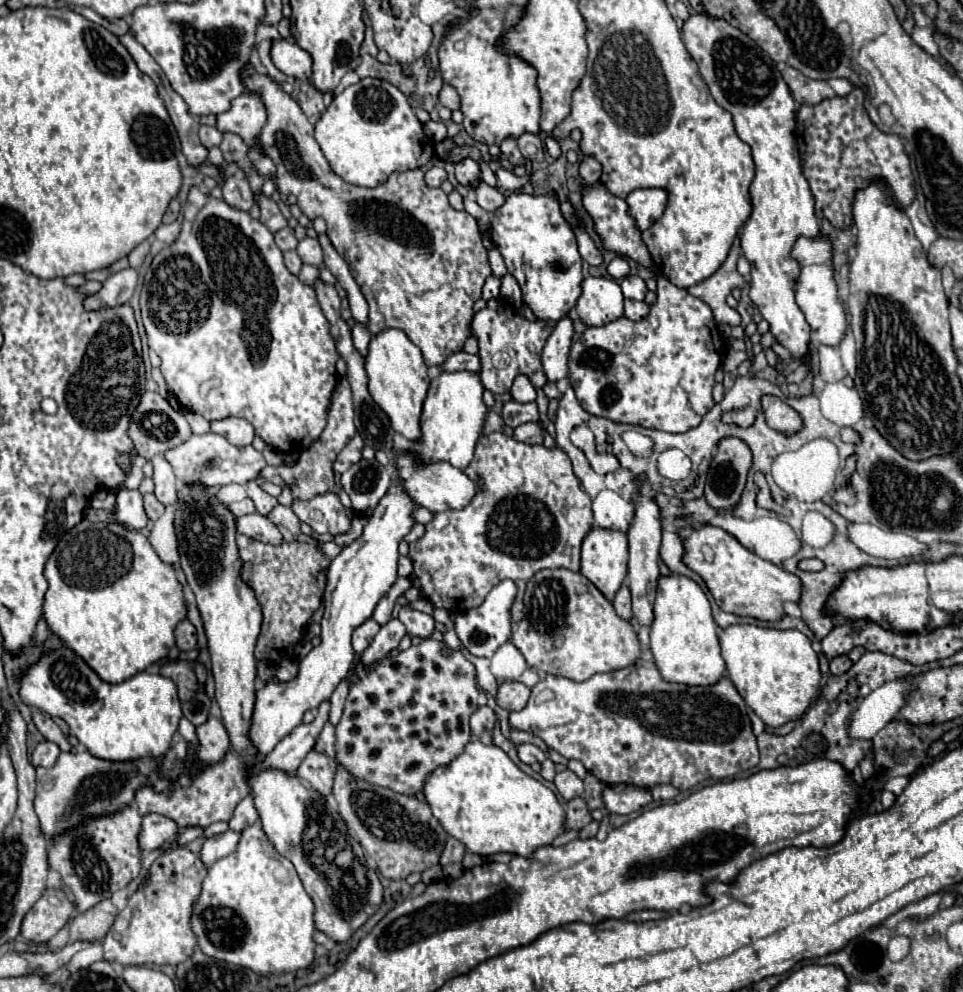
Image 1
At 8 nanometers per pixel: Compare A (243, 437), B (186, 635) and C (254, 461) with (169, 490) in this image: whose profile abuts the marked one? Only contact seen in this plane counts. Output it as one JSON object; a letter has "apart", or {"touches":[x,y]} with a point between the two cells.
{"A":"apart","B":"apart","C":{"touches":[171,468]}}

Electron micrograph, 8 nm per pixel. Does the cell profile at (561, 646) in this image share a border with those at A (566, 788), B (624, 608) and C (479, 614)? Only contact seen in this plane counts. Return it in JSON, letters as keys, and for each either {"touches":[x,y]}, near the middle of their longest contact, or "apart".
{"A":"apart","B":{"touches":[618,615]},"C":{"touches":[511,631]}}

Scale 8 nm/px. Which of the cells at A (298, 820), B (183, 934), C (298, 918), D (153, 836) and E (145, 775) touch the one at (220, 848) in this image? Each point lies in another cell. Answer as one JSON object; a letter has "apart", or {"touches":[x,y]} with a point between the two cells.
{"A":"apart","B":{"touches":[201,861]},"C":{"touches":[228,854]},"D":"apart","E":"apart"}

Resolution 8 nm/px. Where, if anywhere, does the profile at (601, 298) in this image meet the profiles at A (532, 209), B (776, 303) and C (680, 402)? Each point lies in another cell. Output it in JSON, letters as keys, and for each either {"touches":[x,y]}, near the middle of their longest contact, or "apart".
{"A":{"touches":[580,294]},"B":"apart","C":{"touches":[607,323]}}

